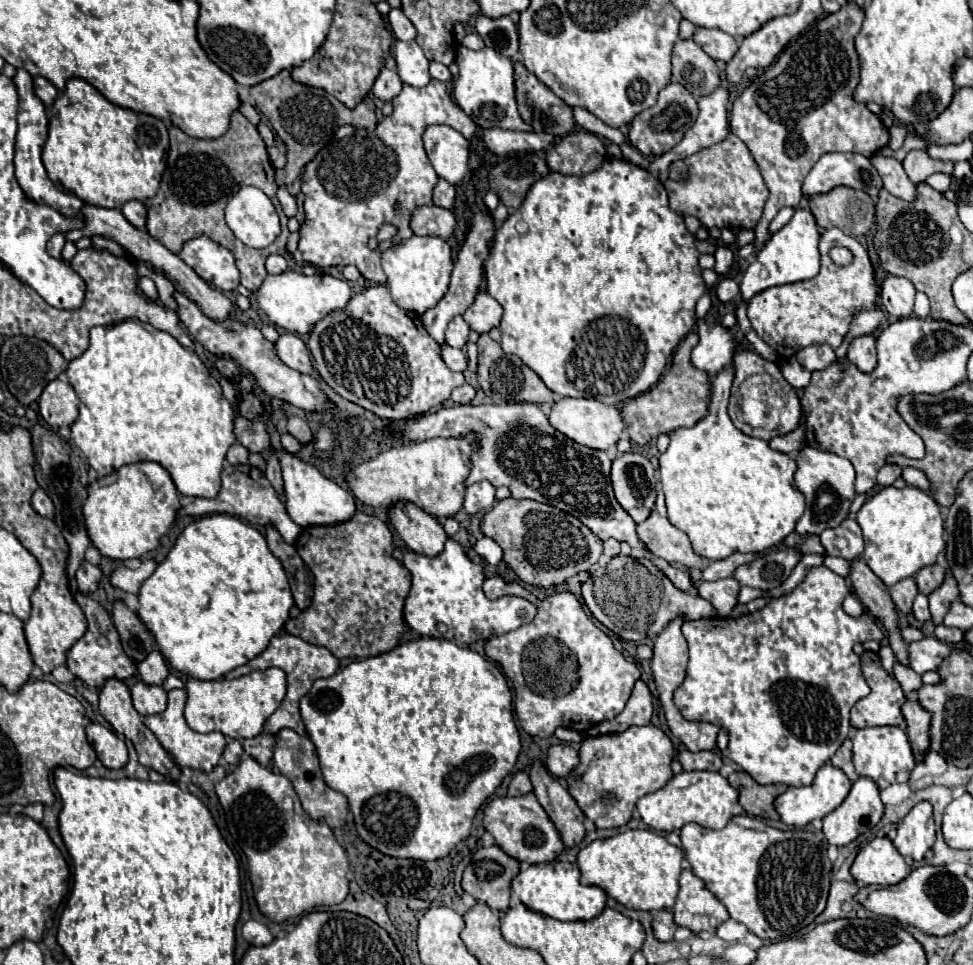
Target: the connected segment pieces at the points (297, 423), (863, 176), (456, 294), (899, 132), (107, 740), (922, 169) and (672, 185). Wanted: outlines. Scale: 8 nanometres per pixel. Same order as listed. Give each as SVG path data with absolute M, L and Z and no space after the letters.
M292 417L287 421L287 430L300 443L306 445L312 439L312 432L306 420L300 417Z
M832 152L824 154L808 172L802 184L802 194L806 198L826 194L840 184L850 184L856 190L864 190L874 200L878 196L878 190L882 188L882 180L870 158L852 152Z
M474 210L474 216L472 216L472 226L468 230L468 234L464 236L464 242L458 250L458 256L454 260L454 270L452 270L452 280L450 280L450 288L448 292L444 294L444 298L430 310L426 310L422 314L422 324L424 328L428 330L428 334L438 342L442 344L444 342L444 330L448 326L448 322L458 316L458 314L464 314L472 304L474 304L474 298L476 294L480 292L480 284L482 284L482 266L484 262L488 260L490 256L490 248L492 248L492 242L494 242L494 234L496 234L496 228L494 228L494 220L492 216L488 216L486 212L482 210Z
M892 126L890 128L890 142L888 142L888 146L892 150L900 150L904 138L906 138L906 128L904 126Z
M88 724L86 726L86 736L92 748L98 754L98 760L106 768L122 768L128 760L126 744L120 740L112 730L100 726L100 724Z
M910 150L906 154L906 158L904 158L904 168L906 168L908 178L918 184L918 182L924 182L934 172L952 174L954 162L949 160L932 160L928 156L928 152L924 152L924 150Z
M734 134L706 152L696 152L686 158L688 180L667 180L664 187L670 198L670 208L680 216L696 216L706 228L754 228L762 216L768 188L762 180L758 164L748 146Z

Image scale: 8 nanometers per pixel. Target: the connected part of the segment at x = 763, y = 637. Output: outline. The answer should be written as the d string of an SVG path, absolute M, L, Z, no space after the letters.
M818 566L818 568L810 570L810 574L794 588L792 594L768 602L764 608L756 610L754 614L742 616L738 620L728 620L728 618L724 618L724 620L722 618L700 619L688 620L688 622L682 624L682 634L688 640L690 658L688 658L688 666L686 666L686 678L674 692L674 704L678 706L678 710L682 712L682 716L686 720L710 722L710 724L716 724L718 728L722 728L722 726L728 728L728 748L724 752L724 758L734 760L758 784L778 784L778 782L782 782L782 784L788 784L788 786L808 786L814 780L818 768L822 764L826 764L832 758L832 754L840 748L840 744L846 740L848 728L850 728L850 708L858 700L862 700L864 696L870 694L870 686L866 684L866 678L862 676L862 670L860 670L860 658L854 654L852 646L856 642L864 642L864 640L882 640L884 634L882 634L880 626L876 624L876 620L870 614L864 612L858 620L858 618L848 616L842 610L842 602L848 594L850 594L850 590L848 590L846 580L842 576L830 572L826 566Z

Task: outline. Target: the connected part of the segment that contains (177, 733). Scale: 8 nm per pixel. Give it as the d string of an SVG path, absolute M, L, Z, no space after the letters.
M170 690L168 692L168 708L160 714L150 714L144 718L144 724L156 734L156 738L160 740L160 744L178 760L180 766L188 766L192 770L204 770L210 772L220 756L222 750L226 746L226 738L224 734L198 734L194 732L184 718L184 700L186 700L186 692L184 690Z

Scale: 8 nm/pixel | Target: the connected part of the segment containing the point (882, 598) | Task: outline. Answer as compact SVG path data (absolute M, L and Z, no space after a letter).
M862 560L852 562L852 570L848 578L854 586L856 596L866 606L866 610L884 626L896 660L902 666L908 666L908 642L902 638L898 612L888 594L886 584L882 584L882 580L878 580L878 576L874 576L874 572L870 572L870 568L866 568Z

